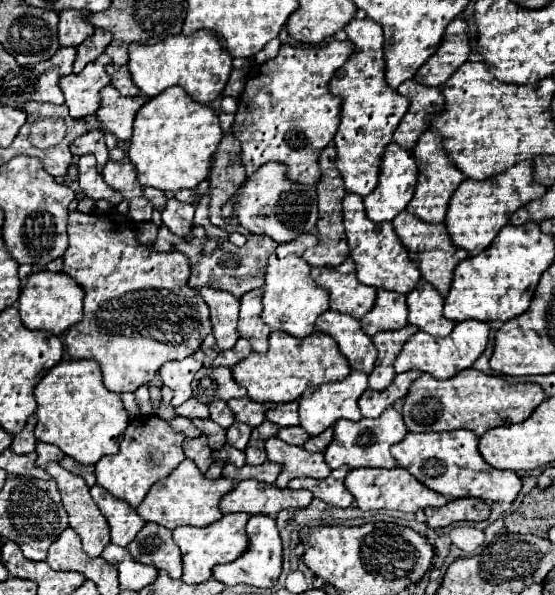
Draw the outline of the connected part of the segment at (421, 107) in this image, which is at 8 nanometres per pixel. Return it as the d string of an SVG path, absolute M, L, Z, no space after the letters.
M406 81L396 89L410 101L406 115L396 127L392 141L404 149L412 149L416 139L428 129L428 115L436 115L444 107L444 95L436 87L426 87L416 81Z

